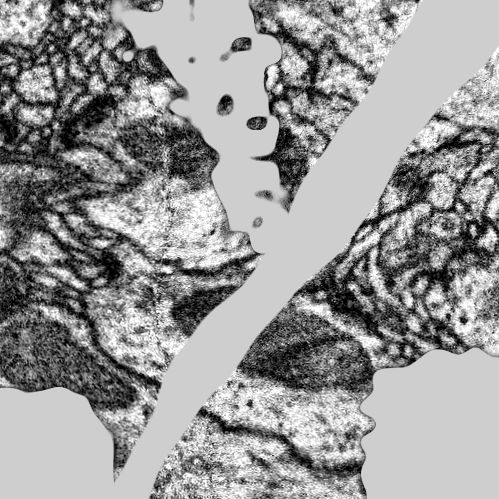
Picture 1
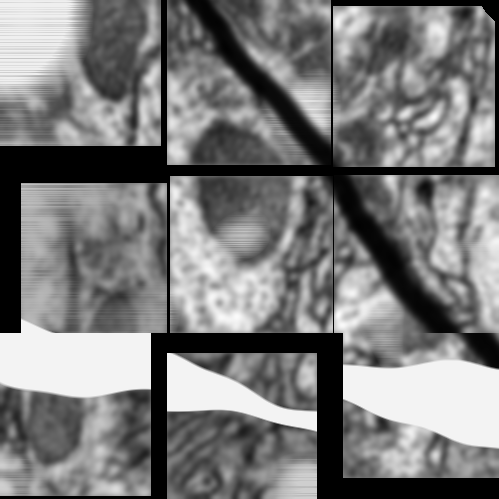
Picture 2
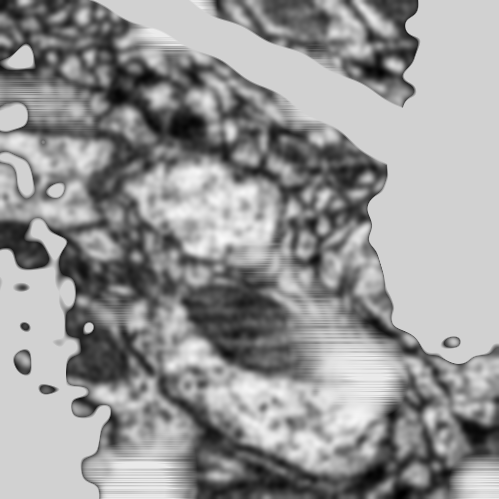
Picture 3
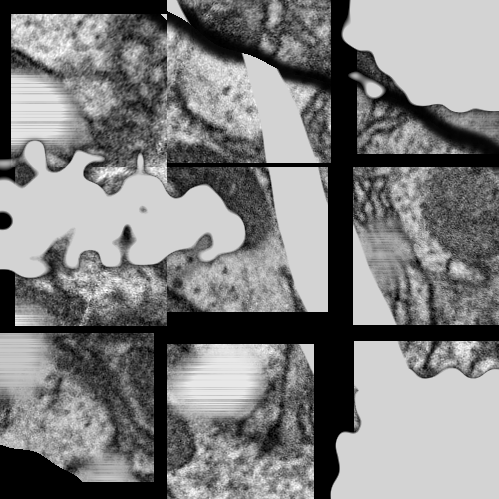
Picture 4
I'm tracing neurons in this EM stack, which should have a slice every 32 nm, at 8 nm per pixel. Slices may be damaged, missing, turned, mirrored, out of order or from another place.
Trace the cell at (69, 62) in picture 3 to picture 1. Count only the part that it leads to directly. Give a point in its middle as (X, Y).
(36, 84)

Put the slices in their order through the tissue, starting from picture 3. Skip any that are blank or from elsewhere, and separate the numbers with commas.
3, 4, 2, 1

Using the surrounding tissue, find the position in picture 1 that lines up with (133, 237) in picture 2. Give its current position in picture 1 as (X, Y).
(271, 478)

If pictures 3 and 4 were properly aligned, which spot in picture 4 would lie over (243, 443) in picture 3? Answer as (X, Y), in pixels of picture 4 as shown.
(178, 293)

